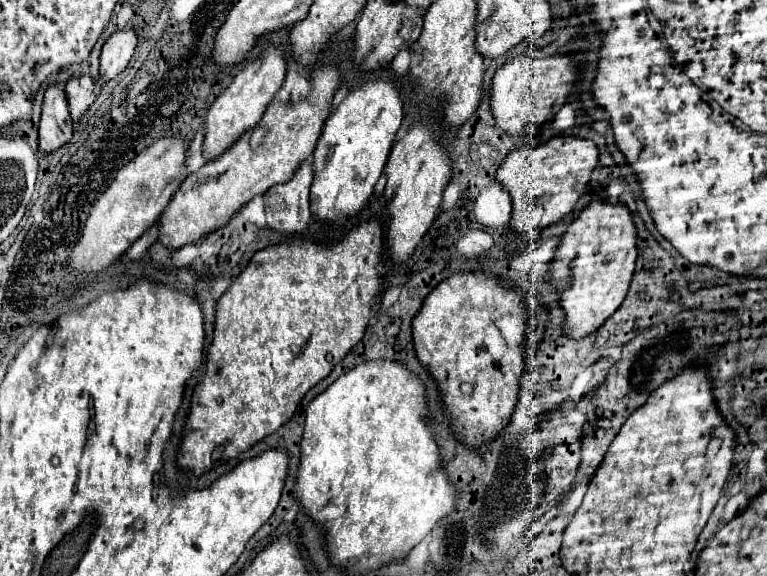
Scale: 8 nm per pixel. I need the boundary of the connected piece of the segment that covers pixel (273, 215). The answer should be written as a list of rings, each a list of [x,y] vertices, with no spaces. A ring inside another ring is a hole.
[[[307,159],[293,179],[283,185],[271,187],[265,195],[267,227],[283,235],[303,233],[311,221],[309,213],[309,187],[313,181],[311,159]]]

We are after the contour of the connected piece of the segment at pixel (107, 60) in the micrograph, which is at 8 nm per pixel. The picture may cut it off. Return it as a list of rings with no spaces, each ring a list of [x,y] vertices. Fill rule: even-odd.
[[[121,29],[115,31],[107,43],[103,45],[101,51],[101,65],[99,65],[99,75],[101,81],[107,83],[113,77],[117,77],[121,71],[125,71],[125,67],[129,65],[133,51],[137,47],[137,35],[131,29]]]

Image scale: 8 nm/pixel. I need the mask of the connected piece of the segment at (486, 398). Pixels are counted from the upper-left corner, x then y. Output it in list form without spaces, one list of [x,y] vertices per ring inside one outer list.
[[[455,273],[427,295],[423,307],[413,319],[413,347],[417,359],[437,381],[441,399],[451,419],[451,433],[459,443],[465,443],[465,447],[491,443],[507,427],[515,409],[519,375],[523,375],[523,351],[529,343],[525,341],[511,349],[497,329],[495,319],[505,315],[505,305],[517,305],[519,297],[523,297],[521,291],[503,287],[495,277],[485,273]]]

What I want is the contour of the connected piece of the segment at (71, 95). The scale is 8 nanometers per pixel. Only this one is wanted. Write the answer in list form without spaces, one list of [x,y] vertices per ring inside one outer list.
[[[87,75],[73,77],[65,85],[65,97],[69,105],[69,115],[73,123],[77,123],[95,101],[95,83]]]

